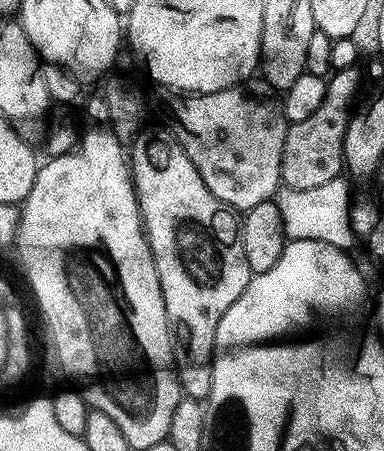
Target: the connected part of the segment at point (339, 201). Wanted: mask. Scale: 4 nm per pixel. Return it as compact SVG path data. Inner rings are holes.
M340 178L333 182L325 182L325 186L313 186L313 190L293 190L286 186L280 187L278 206L283 215L283 231L287 240L316 240L331 244L334 248L351 250L357 244L357 237L351 225L351 206L353 195L347 189L346 179ZM299 208L307 213L303 216L303 228L299 225Z

